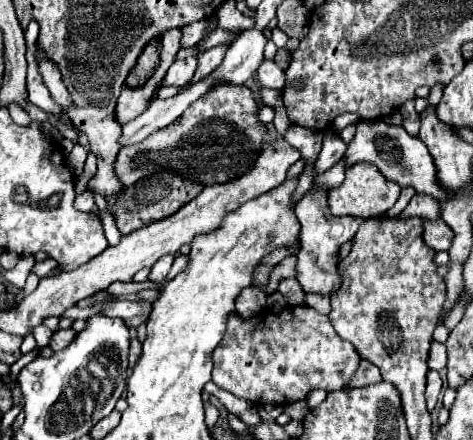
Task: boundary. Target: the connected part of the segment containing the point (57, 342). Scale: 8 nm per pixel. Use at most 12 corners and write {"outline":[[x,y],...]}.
{"outline":[[74,329],[54,333],[50,347],[62,351],[72,343]]}

